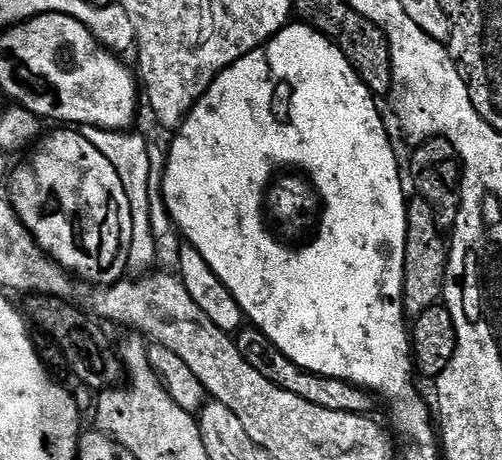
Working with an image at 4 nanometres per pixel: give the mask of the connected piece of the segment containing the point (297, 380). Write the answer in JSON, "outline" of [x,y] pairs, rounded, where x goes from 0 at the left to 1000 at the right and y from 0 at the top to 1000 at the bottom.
{"outline":[[[490,707],[472,722],[470,743],[486,785],[510,802],[510,811],[526,811],[534,828],[542,828],[554,841],[574,846],[574,854],[590,854],[590,863],[606,863],[606,872],[622,872],[622,880],[637,880],[645,889],[669,889],[677,898],[709,898],[727,902],[743,896],[747,861],[727,841],[711,841],[707,833],[693,830],[691,824],[663,824],[643,815],[624,815],[618,807],[598,802],[522,720],[504,707]]]}

